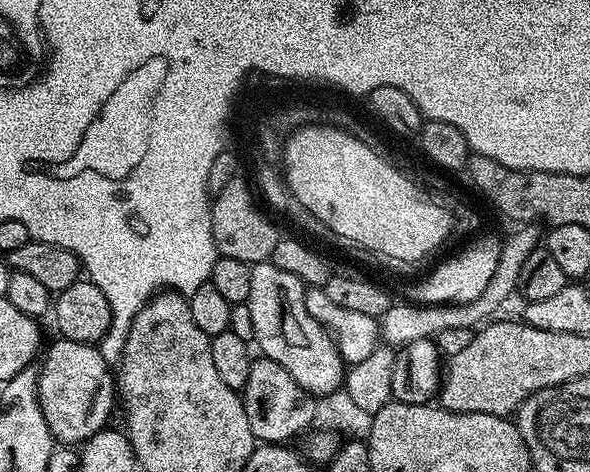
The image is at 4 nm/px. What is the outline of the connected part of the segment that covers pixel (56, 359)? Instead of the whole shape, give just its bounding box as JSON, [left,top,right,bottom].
[39,339,117,447]

